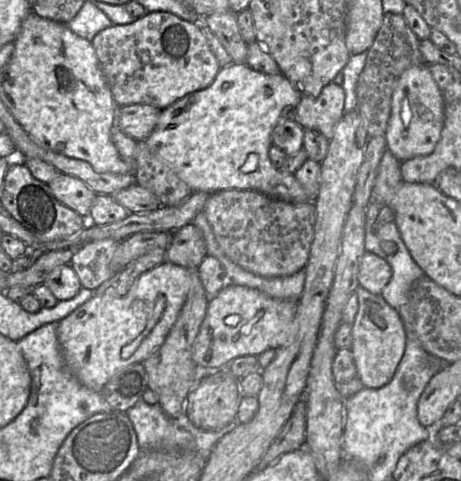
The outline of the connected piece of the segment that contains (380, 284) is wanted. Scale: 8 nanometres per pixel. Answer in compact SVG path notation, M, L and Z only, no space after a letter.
M364 252L359 268L359 286L373 294L380 294L392 276L390 265L381 257Z

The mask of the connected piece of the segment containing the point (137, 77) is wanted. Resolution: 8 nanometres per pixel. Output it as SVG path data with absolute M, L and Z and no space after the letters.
M154 11L130 24L112 24L94 36L92 45L113 98L120 106L147 104L157 109L166 108L187 94L210 86L221 68L209 46L201 19L189 22L169 12Z

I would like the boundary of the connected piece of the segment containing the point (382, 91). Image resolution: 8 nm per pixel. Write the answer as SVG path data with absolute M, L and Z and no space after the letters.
M385 13L383 23L375 37L371 47L368 49L366 64L359 75L356 85L357 109L364 120L368 139L375 136L384 136L391 113L391 101L393 91L399 77L408 68L425 63L419 50L420 39L410 29L403 14Z

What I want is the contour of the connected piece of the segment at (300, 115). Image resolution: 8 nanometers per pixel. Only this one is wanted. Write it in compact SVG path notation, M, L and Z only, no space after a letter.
M333 80L316 97L302 95L293 119L304 129L319 131L331 140L335 125L345 114L344 102L343 86Z

